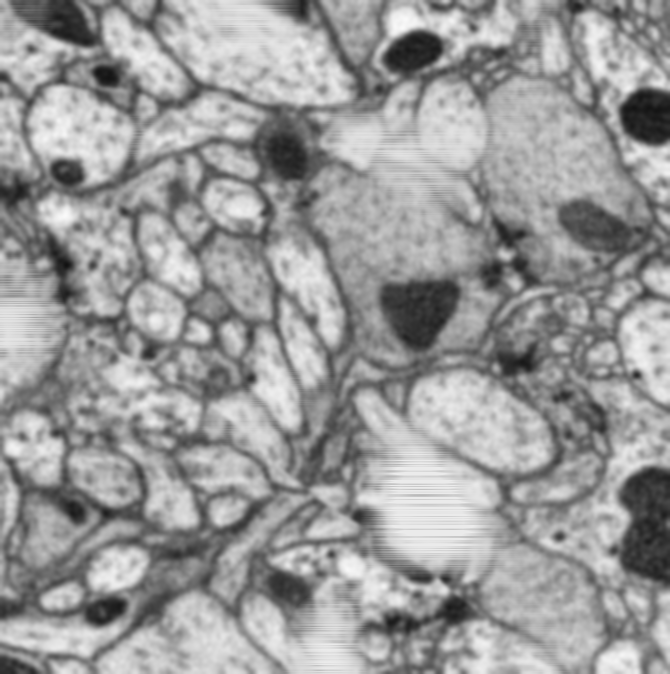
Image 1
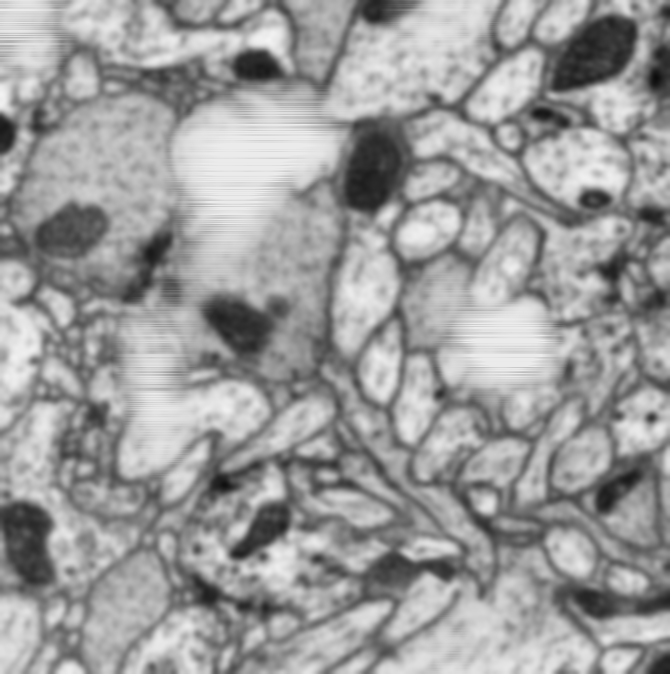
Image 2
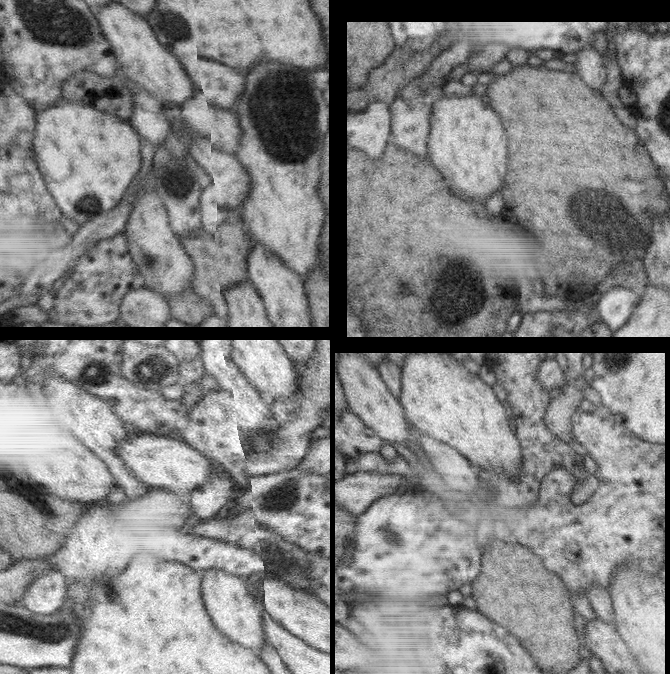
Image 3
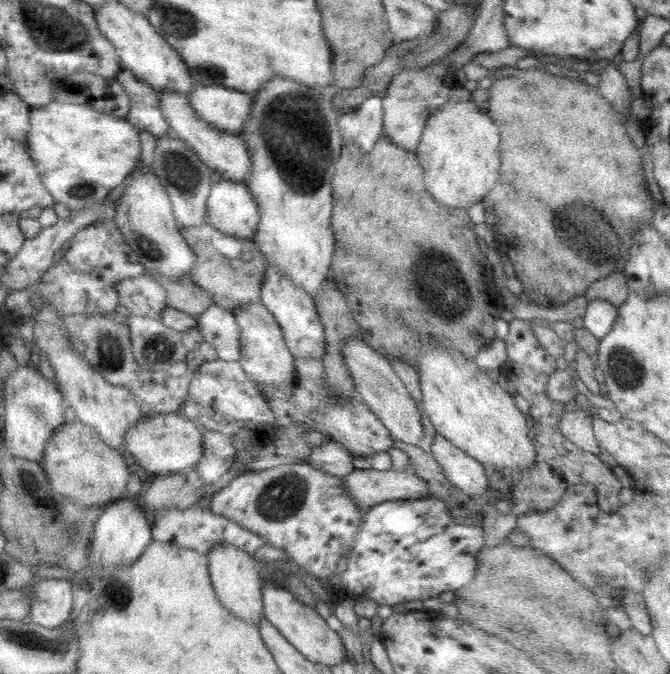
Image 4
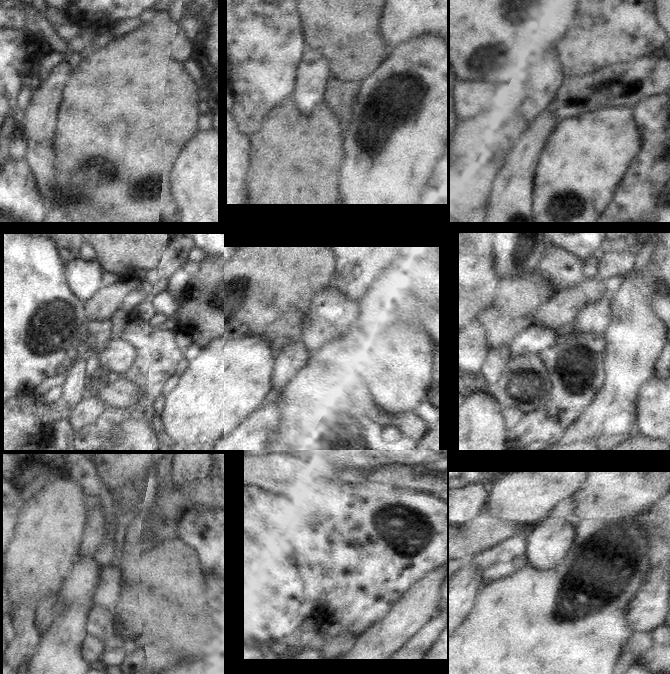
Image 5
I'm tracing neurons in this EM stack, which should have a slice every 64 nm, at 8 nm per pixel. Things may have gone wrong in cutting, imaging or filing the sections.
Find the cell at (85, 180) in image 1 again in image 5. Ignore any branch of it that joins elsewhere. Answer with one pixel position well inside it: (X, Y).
(575, 173)

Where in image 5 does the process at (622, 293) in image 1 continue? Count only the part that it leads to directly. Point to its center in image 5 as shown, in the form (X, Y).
(85, 277)

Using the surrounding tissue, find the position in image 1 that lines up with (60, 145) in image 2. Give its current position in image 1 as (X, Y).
(582, 130)

